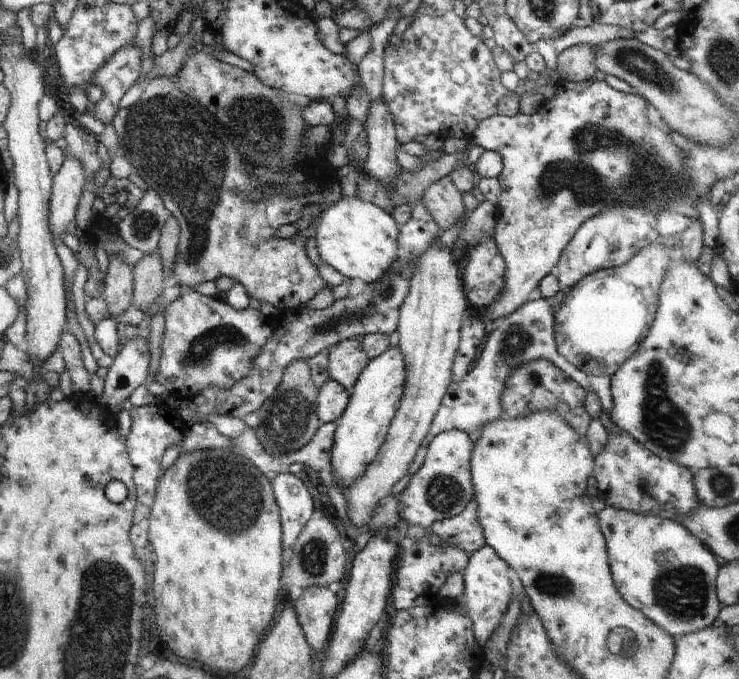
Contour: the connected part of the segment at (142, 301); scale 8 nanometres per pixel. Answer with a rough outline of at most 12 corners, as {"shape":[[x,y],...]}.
{"shape":[[159,250],[133,267],[132,306],[149,309],[164,280]]}

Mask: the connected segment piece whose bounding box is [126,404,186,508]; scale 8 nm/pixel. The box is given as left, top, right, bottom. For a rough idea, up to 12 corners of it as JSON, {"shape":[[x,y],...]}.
{"shape":[[156,404],[133,407],[126,436],[137,501],[150,508],[164,451],[185,439]]}

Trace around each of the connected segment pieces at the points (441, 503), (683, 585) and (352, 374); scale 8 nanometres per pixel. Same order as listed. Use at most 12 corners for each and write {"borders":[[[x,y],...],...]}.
{"borders":[[[437,434],[399,492],[400,519],[428,528],[474,500],[474,439]],[[596,515],[614,586],[672,638],[708,628],[721,561],[667,518]],[[358,340],[332,345],[330,379],[348,390],[369,358]]]}

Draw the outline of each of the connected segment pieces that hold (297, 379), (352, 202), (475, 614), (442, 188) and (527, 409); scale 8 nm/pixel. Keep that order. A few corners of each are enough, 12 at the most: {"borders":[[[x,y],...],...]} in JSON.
{"borders":[[[308,359],[286,366],[256,412],[268,454],[296,452],[322,424]],[[343,196],[316,224],[319,256],[370,284],[390,272],[398,223]],[[488,545],[462,572],[462,600],[484,648],[510,604],[509,565]],[[450,175],[421,200],[441,231],[467,213]],[[548,360],[512,369],[502,390],[510,418],[550,410],[580,436],[586,391]]]}

